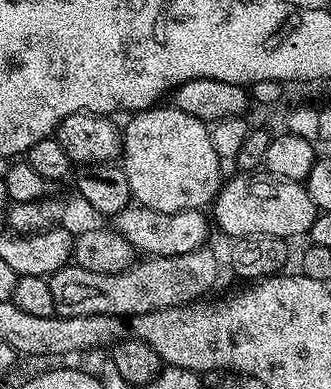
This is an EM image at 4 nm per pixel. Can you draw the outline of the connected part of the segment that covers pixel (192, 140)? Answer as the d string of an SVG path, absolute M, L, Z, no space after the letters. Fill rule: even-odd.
M170 106L147 108L143 112L134 113L128 120L131 121L127 125L124 123L121 128L123 133L121 167L129 178L134 203L164 214L194 208L206 209L206 204L208 207L219 195L221 187L221 179L219 180L221 161L217 150L213 150L210 127L202 120L193 118L193 114L185 114Z

